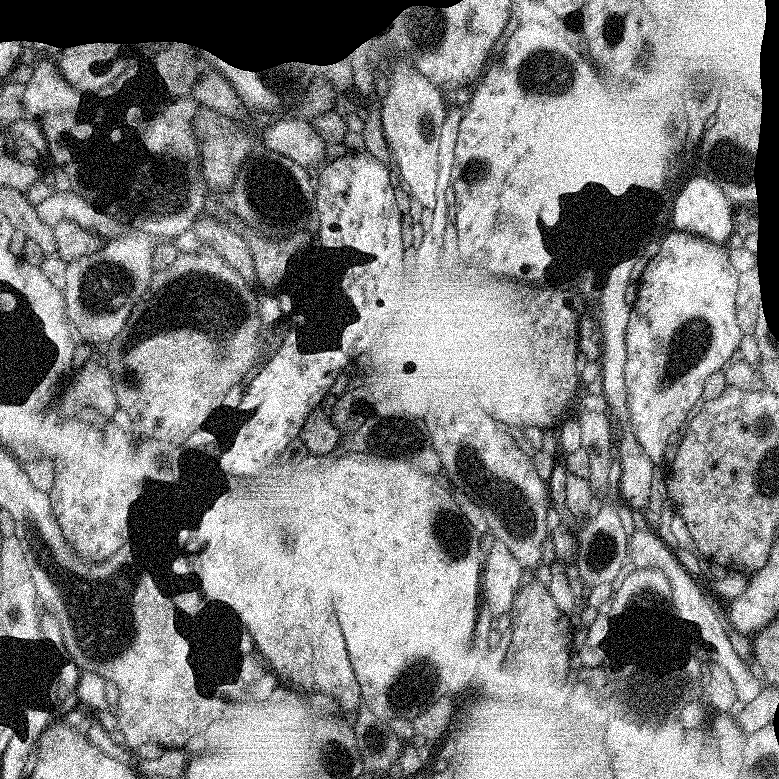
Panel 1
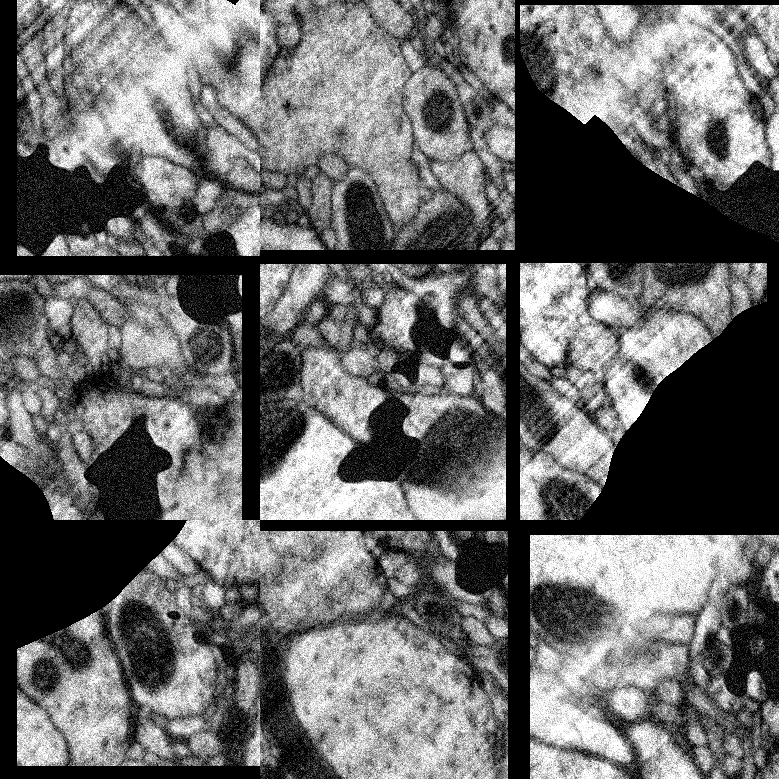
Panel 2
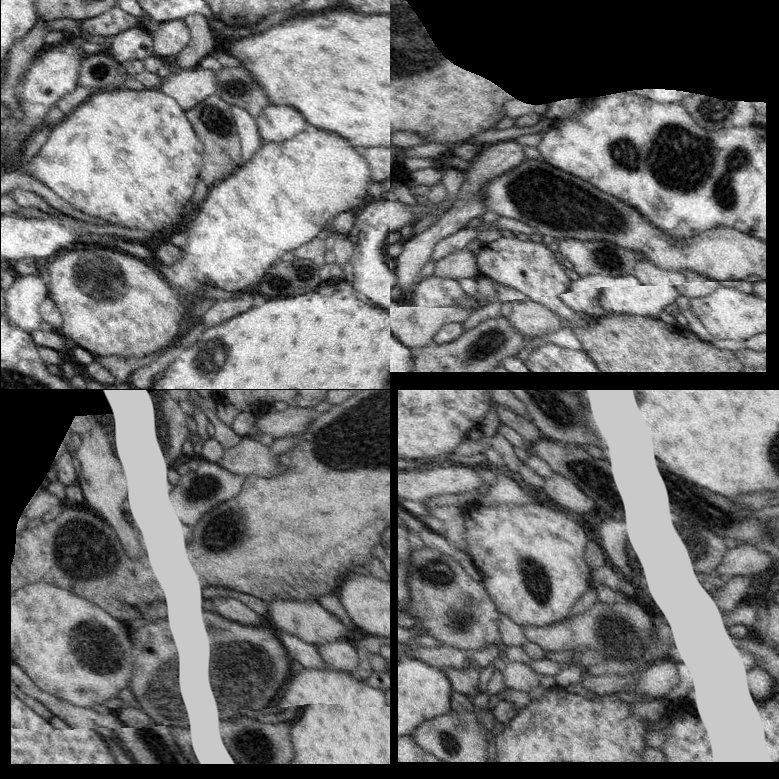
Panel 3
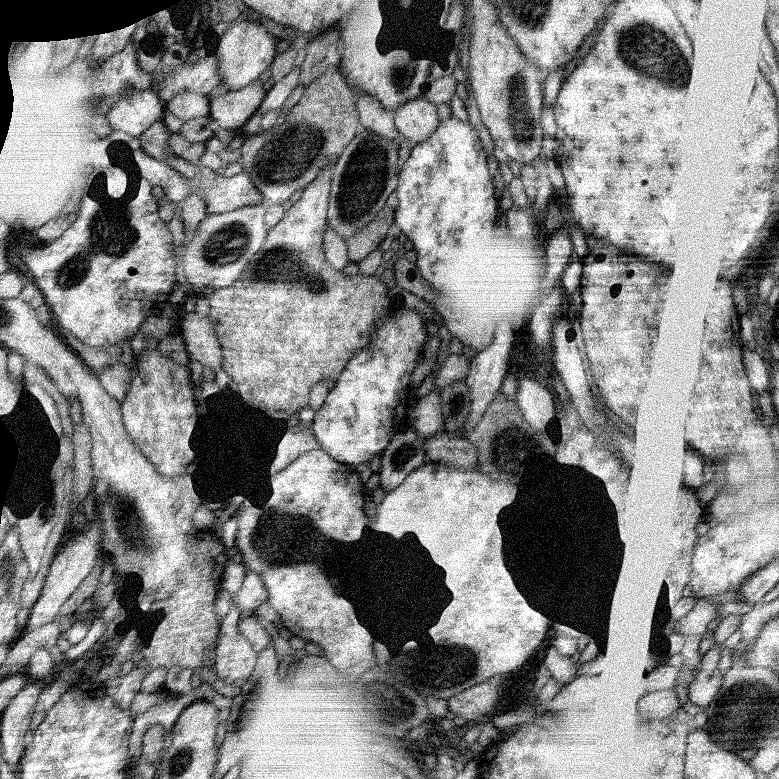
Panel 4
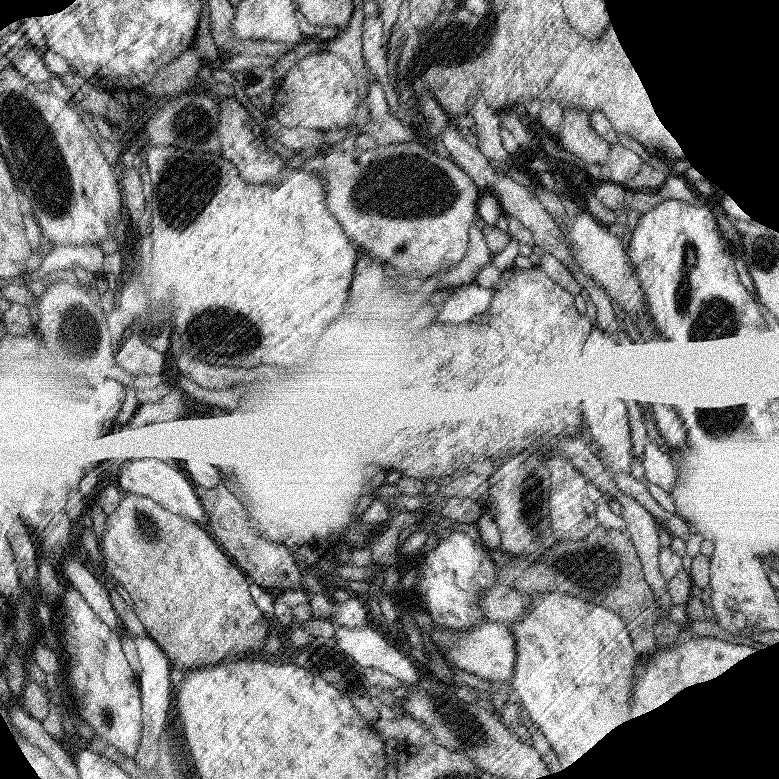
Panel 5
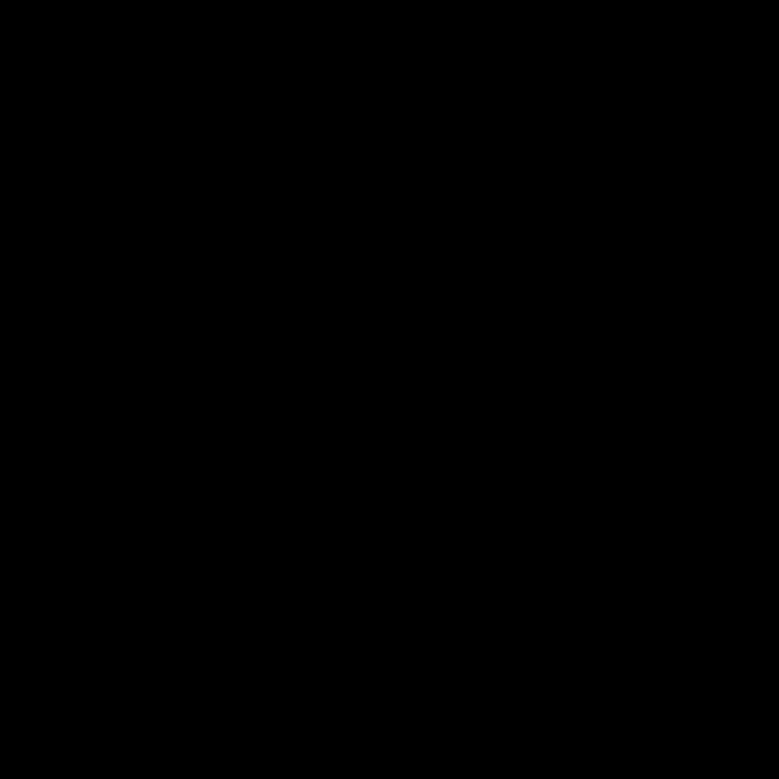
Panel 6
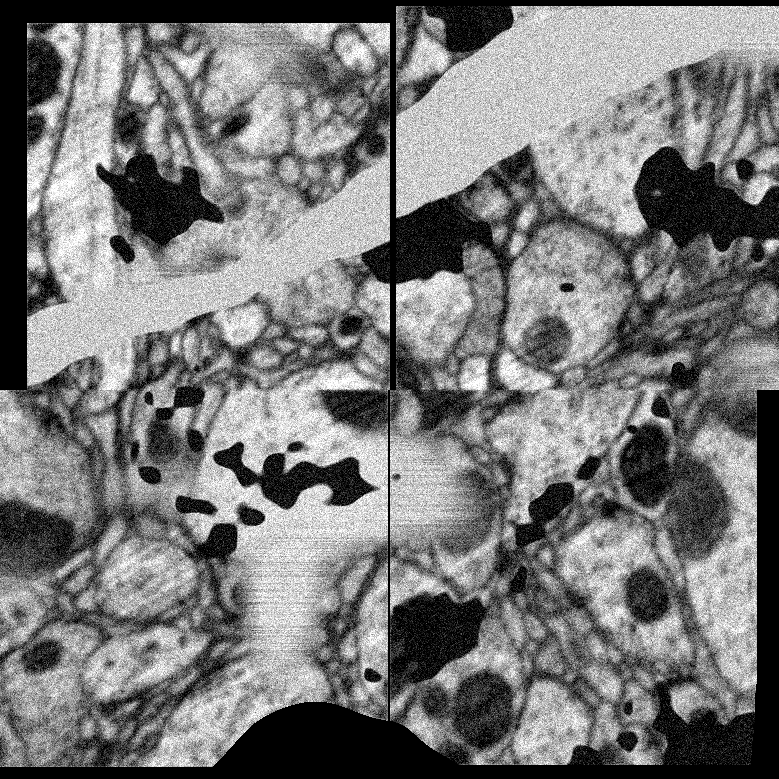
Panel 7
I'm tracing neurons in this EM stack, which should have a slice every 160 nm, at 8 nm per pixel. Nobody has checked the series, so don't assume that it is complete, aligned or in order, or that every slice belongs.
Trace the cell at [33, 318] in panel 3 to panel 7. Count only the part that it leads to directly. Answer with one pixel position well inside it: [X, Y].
[524, 382]

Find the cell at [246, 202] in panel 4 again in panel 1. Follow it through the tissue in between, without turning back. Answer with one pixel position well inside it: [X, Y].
[75, 241]

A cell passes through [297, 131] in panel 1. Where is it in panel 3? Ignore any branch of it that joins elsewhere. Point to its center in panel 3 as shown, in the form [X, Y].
[283, 198]

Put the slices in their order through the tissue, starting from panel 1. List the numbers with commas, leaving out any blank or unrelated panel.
1, 4, 2, 5, 7, 3

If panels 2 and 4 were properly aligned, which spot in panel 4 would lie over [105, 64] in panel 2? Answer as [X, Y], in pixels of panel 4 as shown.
[95, 580]

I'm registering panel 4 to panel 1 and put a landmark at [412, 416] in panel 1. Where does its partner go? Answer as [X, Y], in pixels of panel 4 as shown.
[529, 420]

